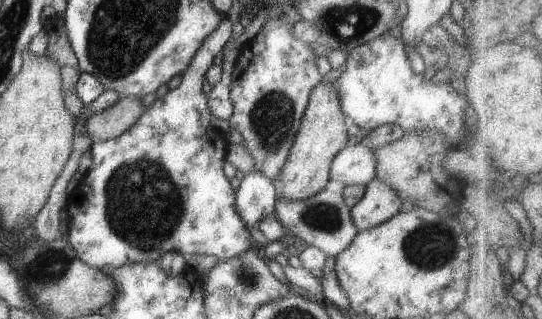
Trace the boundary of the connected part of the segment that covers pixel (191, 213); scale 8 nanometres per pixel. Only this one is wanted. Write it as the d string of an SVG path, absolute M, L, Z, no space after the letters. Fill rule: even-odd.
M227 16L208 34L208 37L198 46L193 58L189 61L187 68L181 74L181 79L177 88L167 91L162 98L155 99L135 120L134 123L117 135L115 138L107 139L93 143L90 146L90 167L79 182L79 185L67 196L67 211L70 217L70 225L66 241L73 248L76 258L87 266L96 268L101 272L108 274L108 271L121 265L130 265L131 263L150 263L162 254L174 251L179 253L185 260L192 254L212 254L219 261L231 258L243 251L254 248L254 242L249 235L248 228L244 226L239 218L235 206L235 193L229 185L229 180L223 174L223 161L226 156L227 137L219 129L214 129L209 125L209 109L206 103L206 97L201 93L201 84L203 84L204 74L211 64L211 60L217 52L221 52L225 42L231 37L231 24Z

